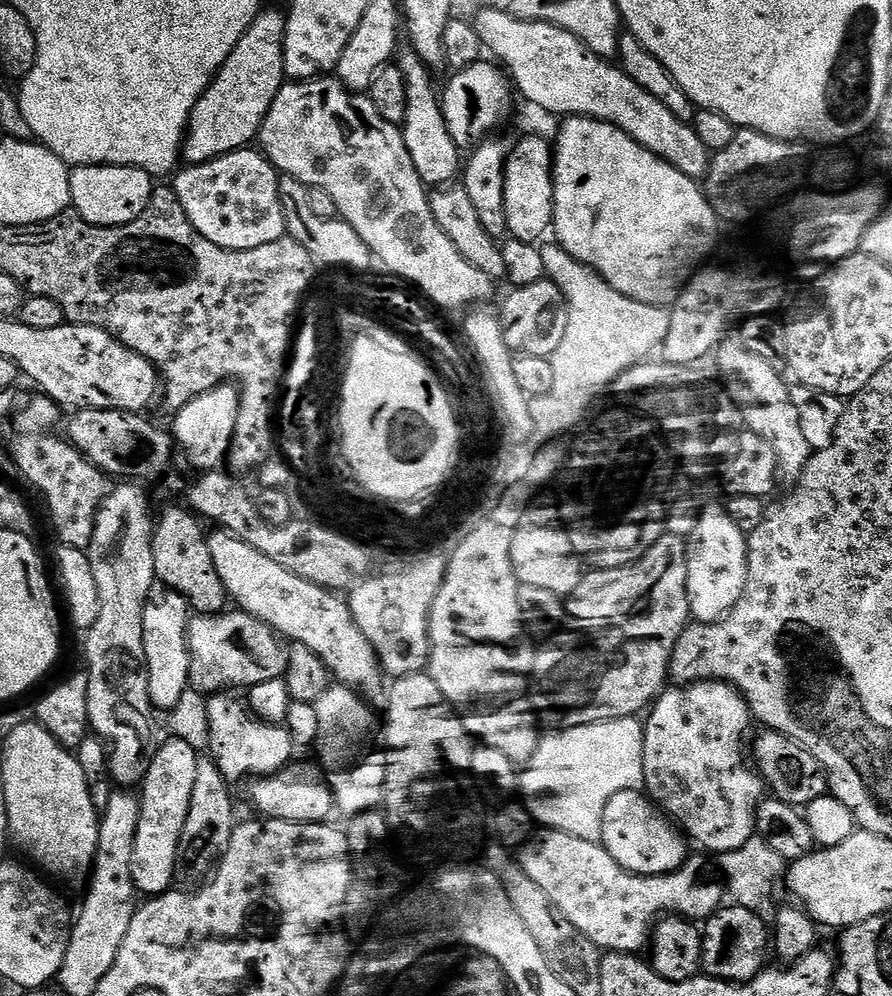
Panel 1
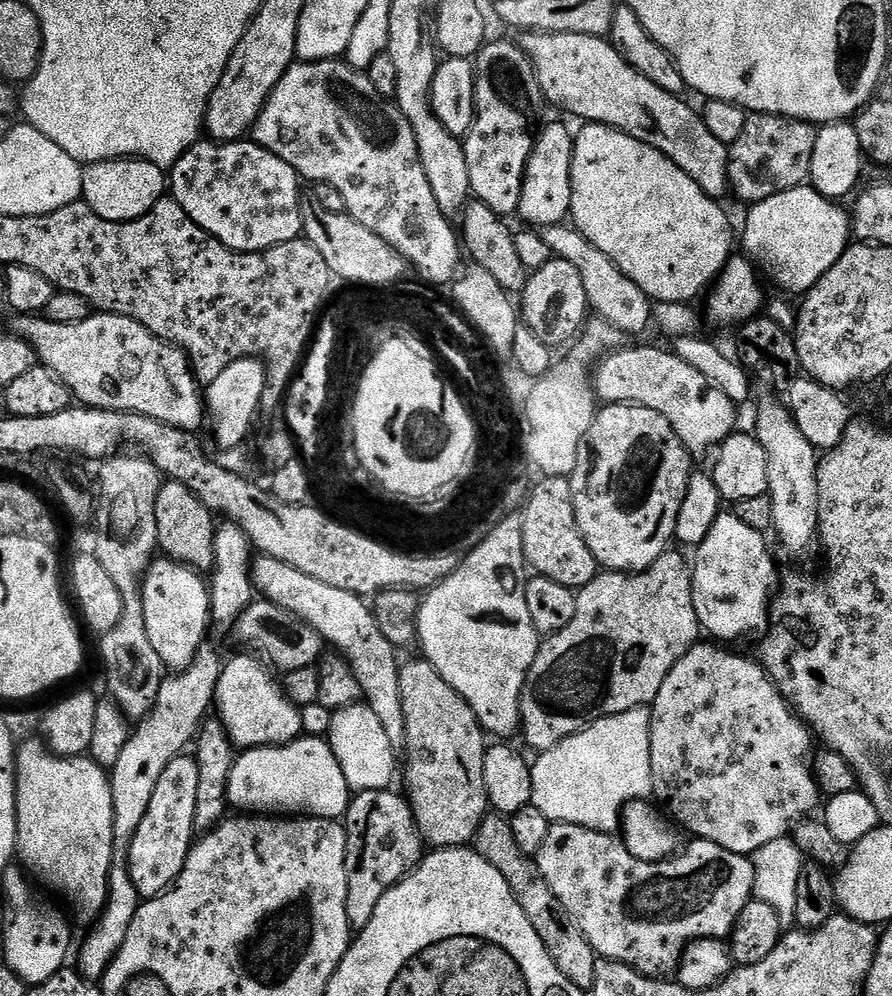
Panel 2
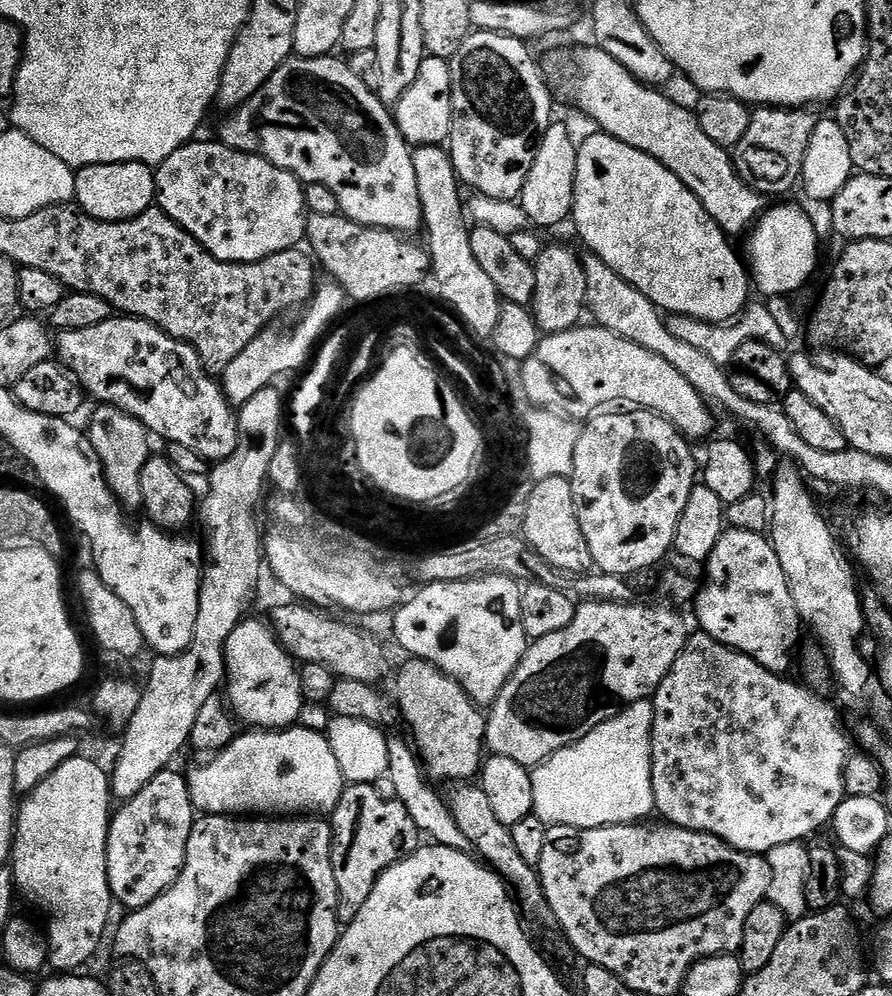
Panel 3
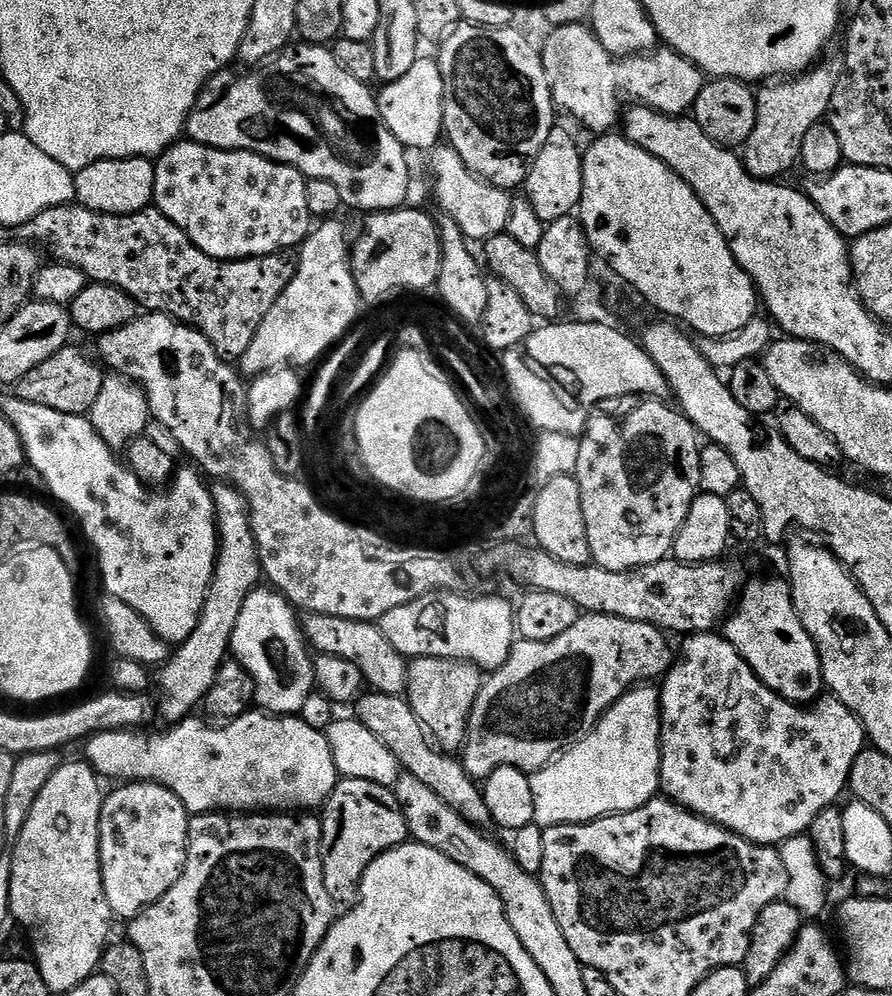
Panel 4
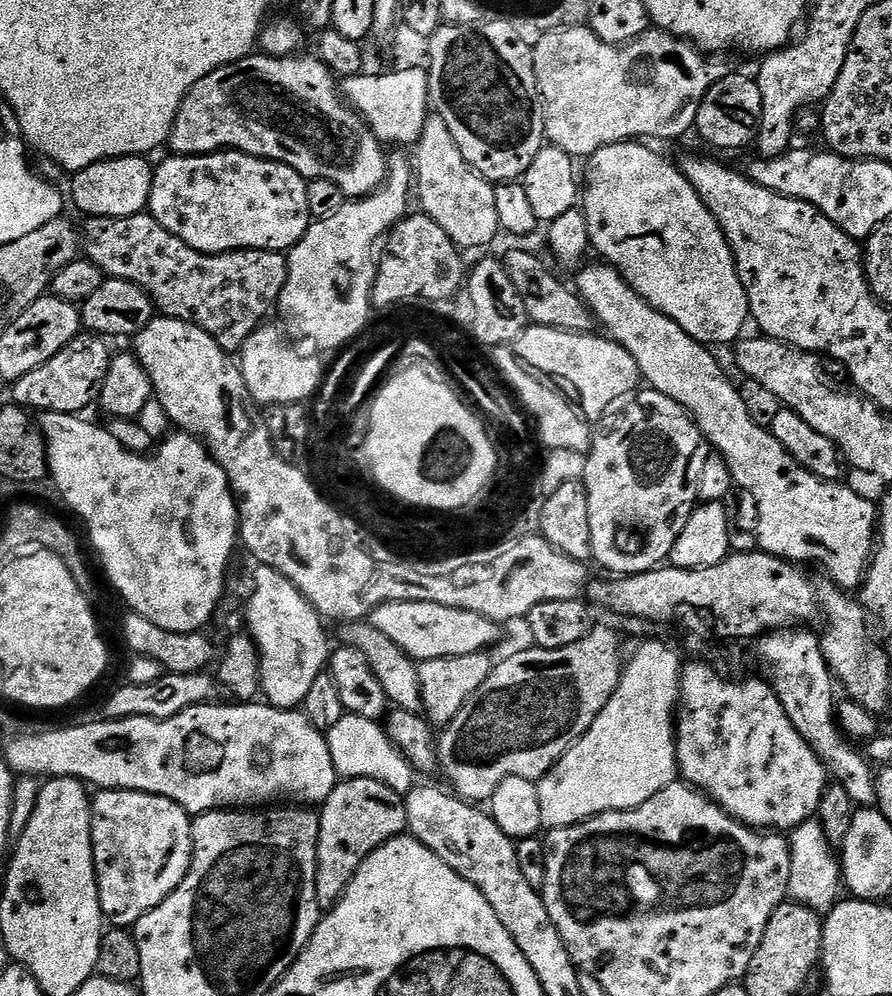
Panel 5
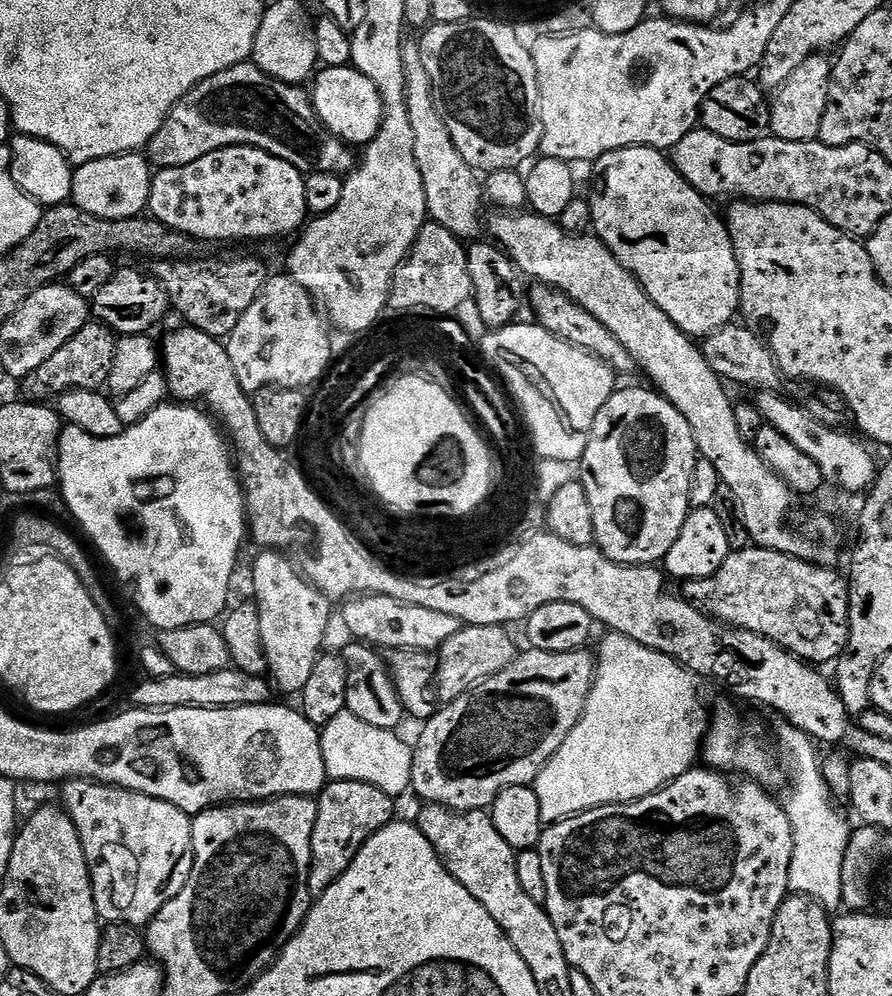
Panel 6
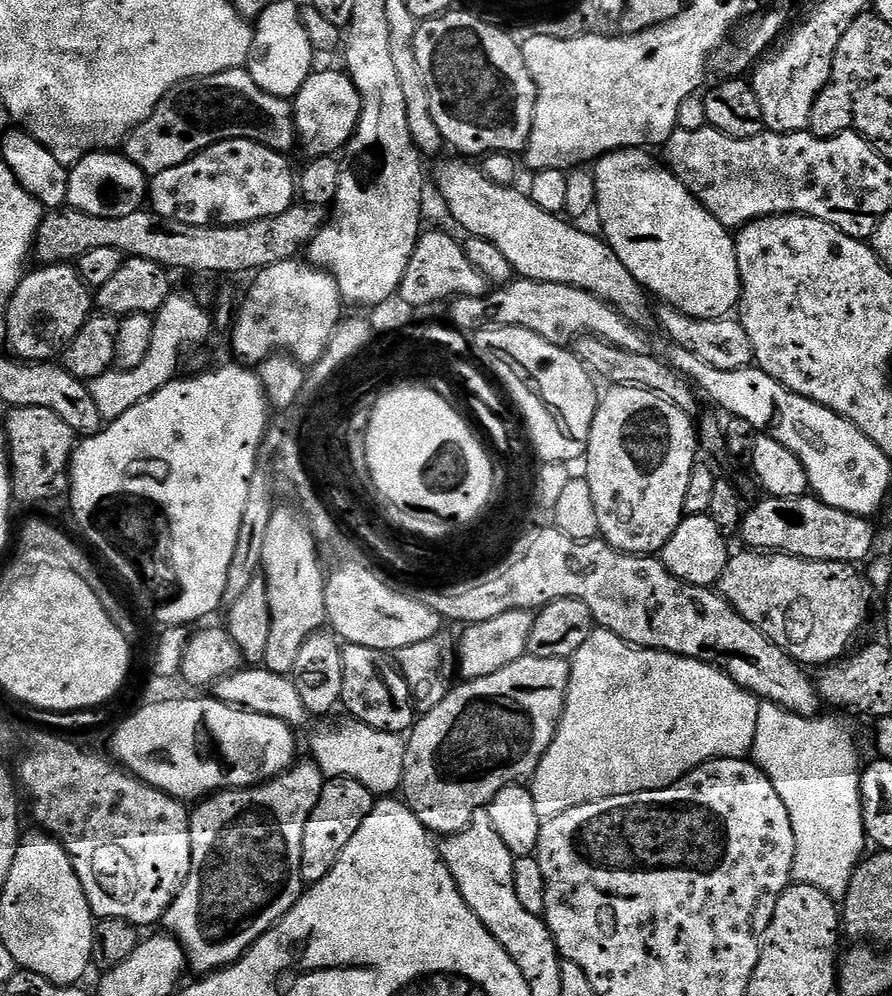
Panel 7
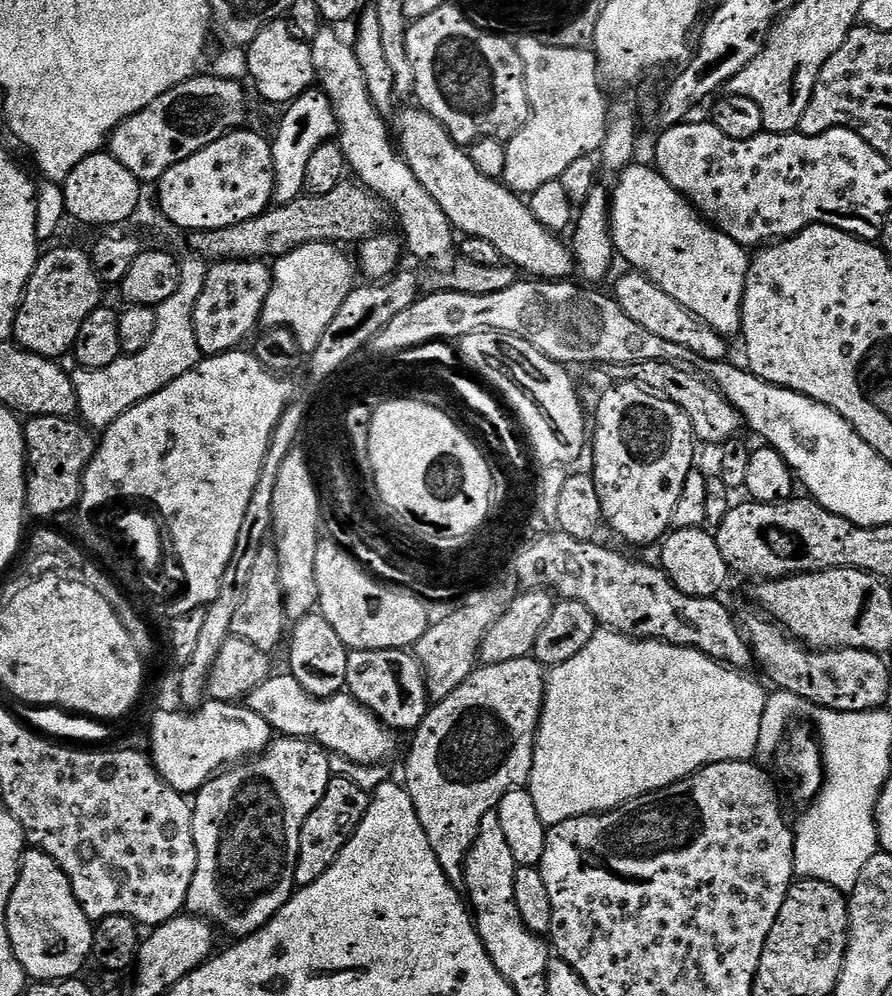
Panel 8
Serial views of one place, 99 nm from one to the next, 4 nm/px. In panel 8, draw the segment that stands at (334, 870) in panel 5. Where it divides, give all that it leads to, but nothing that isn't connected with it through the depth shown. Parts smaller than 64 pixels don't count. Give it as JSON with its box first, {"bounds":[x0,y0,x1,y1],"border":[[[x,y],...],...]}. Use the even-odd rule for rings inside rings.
{"bounds":[294,775,369,889],"border":[[[333,775],[331,782],[326,786],[326,794],[322,794],[322,802],[314,806],[298,838],[298,858],[294,870],[297,889],[310,886],[310,882],[318,882],[318,878],[322,878],[322,874],[326,874],[326,870],[334,866],[334,858],[338,858],[338,854],[362,822],[368,809],[369,799],[369,793],[358,787],[352,780]]]}

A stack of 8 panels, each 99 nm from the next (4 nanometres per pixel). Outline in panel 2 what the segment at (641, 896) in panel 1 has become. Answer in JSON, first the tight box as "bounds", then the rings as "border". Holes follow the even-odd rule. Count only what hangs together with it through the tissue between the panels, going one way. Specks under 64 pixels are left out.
{"bounds":[534,826,750,978],"border":[[[552,826],[549,827],[546,842],[542,842],[534,857],[534,868],[539,879],[551,890],[563,915],[576,923],[573,924],[575,931],[584,936],[597,957],[614,964],[625,964],[641,976],[660,978],[667,968],[672,970],[677,967],[688,945],[708,942],[711,936],[724,936],[728,931],[733,931],[750,901],[750,870],[747,865],[742,865],[745,863],[736,862],[731,868],[719,860],[721,857],[713,845],[692,842],[682,854],[680,852],[659,863],[645,863],[635,880],[632,876],[623,876],[616,869],[604,836],[607,835],[590,828]]]}

